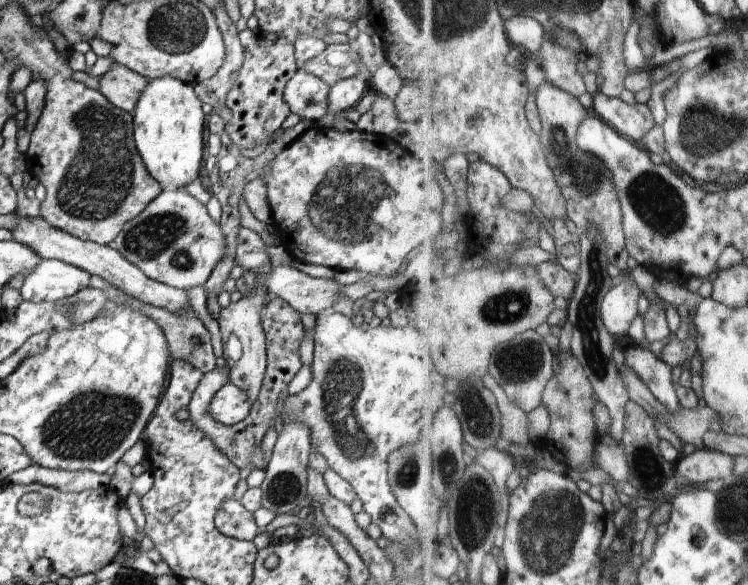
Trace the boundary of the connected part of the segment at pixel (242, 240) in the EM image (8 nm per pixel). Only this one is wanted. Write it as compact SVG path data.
M240 227L235 262L243 269L255 270L264 263L270 263L265 244L254 231Z

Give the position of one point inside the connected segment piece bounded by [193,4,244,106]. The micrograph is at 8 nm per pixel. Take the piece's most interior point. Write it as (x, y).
(216, 89)

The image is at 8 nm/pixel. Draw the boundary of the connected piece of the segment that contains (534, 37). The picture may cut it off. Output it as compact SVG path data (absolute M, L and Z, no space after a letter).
M530 15L514 17L507 22L507 27L514 44L519 44L531 52L539 51L547 35L544 24Z

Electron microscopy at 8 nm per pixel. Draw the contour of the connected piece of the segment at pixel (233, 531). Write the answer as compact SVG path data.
M229 498L216 511L214 522L223 534L241 541L253 541L261 531L253 519L253 512L246 510L240 501Z

